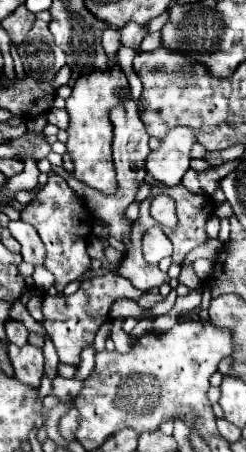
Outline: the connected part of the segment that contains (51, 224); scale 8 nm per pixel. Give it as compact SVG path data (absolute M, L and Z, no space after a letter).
M53 173L39 191L37 199L31 201L29 207L21 211L21 217L23 221L31 223L37 229L41 241L47 247L45 267L55 275L55 289L61 293L67 283L81 279L81 275L91 267L91 257L85 249L93 219L89 217L83 199L79 199L79 195L65 183L65 179Z

